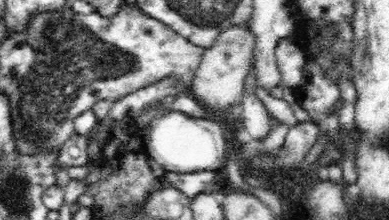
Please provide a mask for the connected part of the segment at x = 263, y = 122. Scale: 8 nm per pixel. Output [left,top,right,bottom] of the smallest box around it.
[242,70,272,141]

